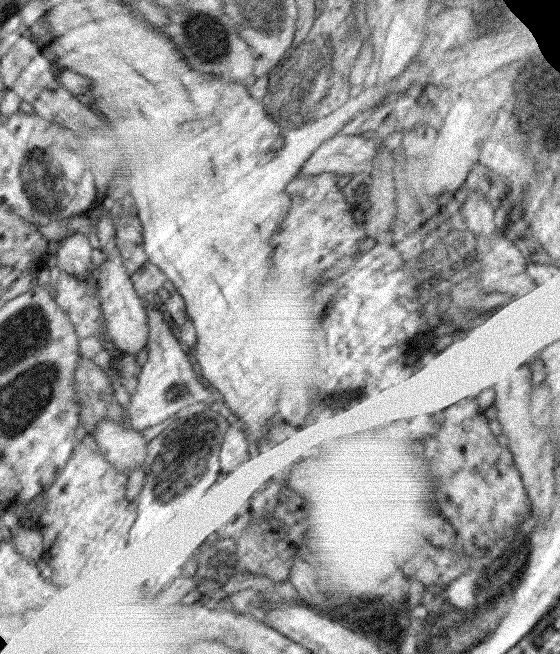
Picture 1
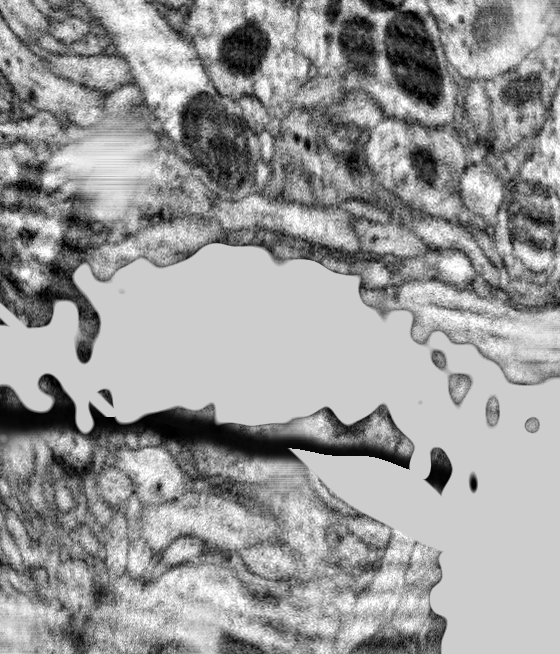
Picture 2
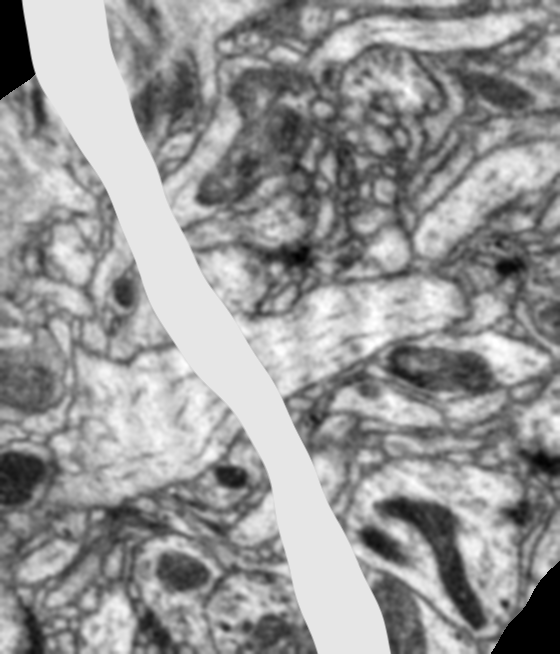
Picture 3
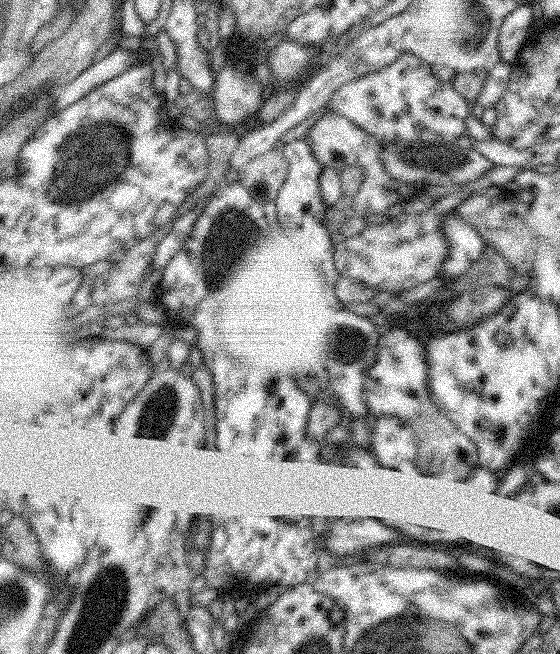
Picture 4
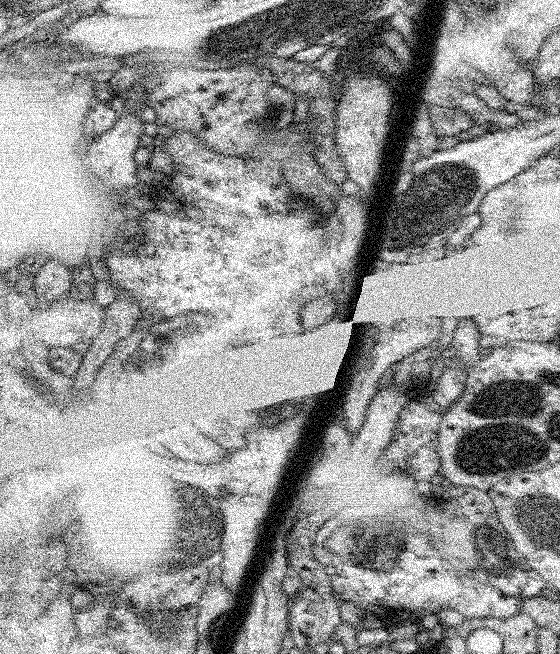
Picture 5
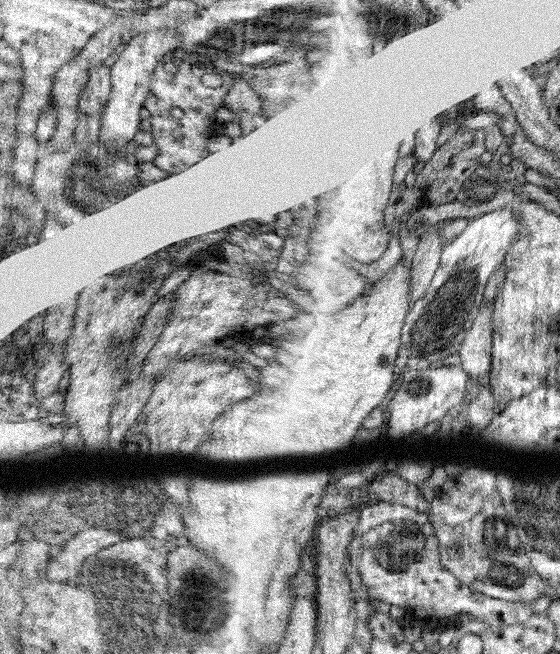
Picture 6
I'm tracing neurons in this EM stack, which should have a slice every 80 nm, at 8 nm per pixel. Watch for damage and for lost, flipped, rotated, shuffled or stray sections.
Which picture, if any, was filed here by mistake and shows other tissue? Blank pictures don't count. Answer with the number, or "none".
4

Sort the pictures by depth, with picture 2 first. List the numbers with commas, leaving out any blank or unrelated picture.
2, 5, 1, 6, 3

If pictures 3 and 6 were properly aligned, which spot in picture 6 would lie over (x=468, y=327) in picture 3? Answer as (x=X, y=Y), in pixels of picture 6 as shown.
(x=431, y=268)

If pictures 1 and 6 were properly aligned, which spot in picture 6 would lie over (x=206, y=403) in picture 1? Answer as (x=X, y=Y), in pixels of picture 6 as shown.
(x=408, y=358)

